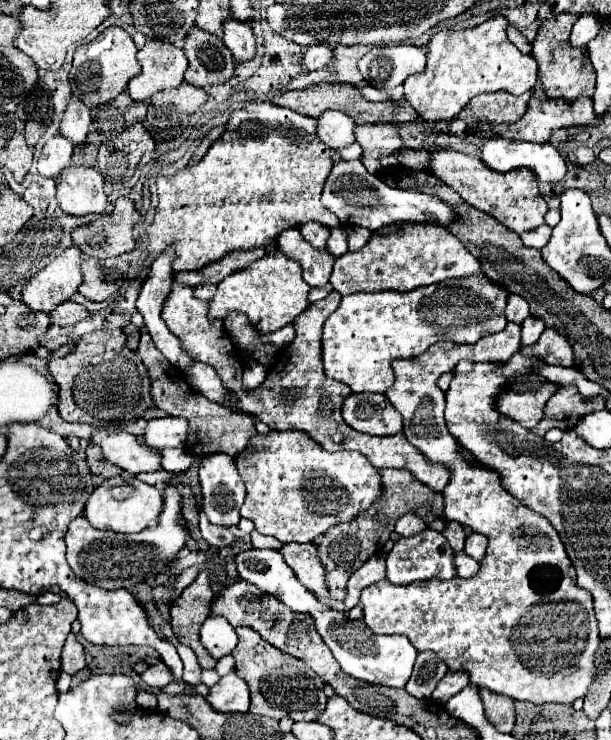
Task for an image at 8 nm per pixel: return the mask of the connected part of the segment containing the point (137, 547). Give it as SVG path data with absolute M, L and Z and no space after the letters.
M163 485L165 493L165 511L153 529L145 529L139 533L115 533L115 531L99 531L91 527L85 517L77 517L65 535L67 541L67 561L77 577L83 581L97 585L101 589L129 589L147 577L157 577L165 573L179 555L179 551L187 545L189 529L183 523L183 495L177 485Z

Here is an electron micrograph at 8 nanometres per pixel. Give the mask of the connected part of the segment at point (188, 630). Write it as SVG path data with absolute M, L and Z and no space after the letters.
M201 571L197 579L179 595L177 601L171 603L171 627L179 643L189 645L203 669L215 669L217 661L205 651L199 641L199 627L209 615L209 603L213 599L213 591L209 587L209 573Z

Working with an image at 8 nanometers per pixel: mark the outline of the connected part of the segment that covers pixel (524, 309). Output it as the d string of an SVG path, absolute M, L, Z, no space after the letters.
M509 293L507 297L507 307L505 307L505 317L507 321L517 321L519 325L529 317L529 303L521 295Z

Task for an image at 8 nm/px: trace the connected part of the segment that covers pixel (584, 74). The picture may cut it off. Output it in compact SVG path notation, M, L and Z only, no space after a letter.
M559 15L559 19L545 23L545 27L539 29L531 51L531 55L539 63L539 81L545 95L553 99L563 99L567 103L575 101L581 95L593 97L595 91L595 75L593 65L589 63L589 53L585 51L585 47L569 47L569 31L575 21L577 19L573 19L573 15Z

